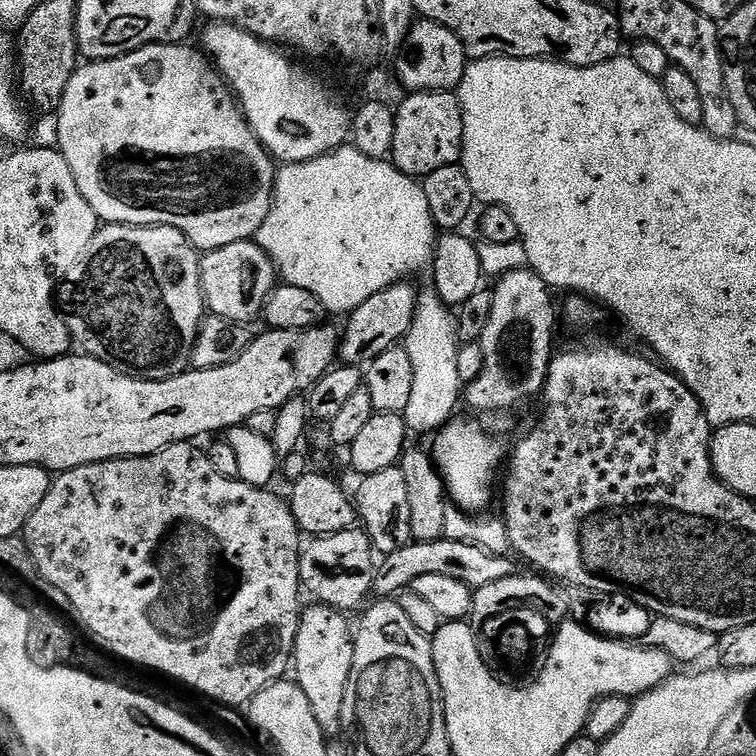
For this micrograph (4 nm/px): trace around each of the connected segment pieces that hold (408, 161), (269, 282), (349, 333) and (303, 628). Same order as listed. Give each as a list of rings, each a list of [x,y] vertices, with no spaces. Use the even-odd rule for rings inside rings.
[[[455,91],[413,92],[405,97],[400,108],[395,109],[391,163],[413,178],[434,174],[442,166],[460,164],[464,154],[464,119],[459,95]]]
[[[243,240],[203,253],[200,258],[200,281],[204,303],[211,315],[248,326],[251,320],[261,319],[272,289],[277,287],[278,273],[259,244]]]
[[[408,283],[391,284],[386,290],[374,294],[374,298],[366,298],[366,302],[362,302],[362,306],[358,306],[347,317],[348,325],[342,328],[338,349],[339,359],[345,365],[367,366],[371,364],[374,358],[378,358],[378,354],[382,354],[388,348],[397,347],[407,337],[412,325],[412,319],[416,316],[416,306],[418,303],[418,291],[416,292],[414,285]]]
[[[319,602],[305,607],[300,613],[300,629],[296,635],[296,646],[292,650],[292,664],[296,676],[294,682],[306,694],[314,719],[322,726],[325,737],[336,738],[341,735],[342,702],[346,702],[346,686],[354,666],[354,628],[343,611],[329,608]]]

